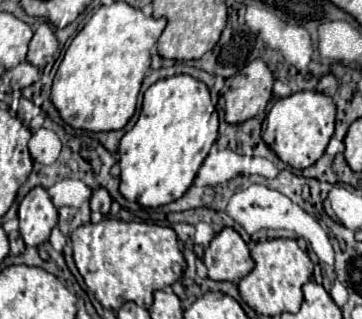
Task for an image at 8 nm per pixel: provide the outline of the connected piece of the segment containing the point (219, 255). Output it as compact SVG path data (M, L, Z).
M223 228L211 244L205 248L203 262L211 280L237 282L247 276L255 262L249 256L249 248L233 228Z

